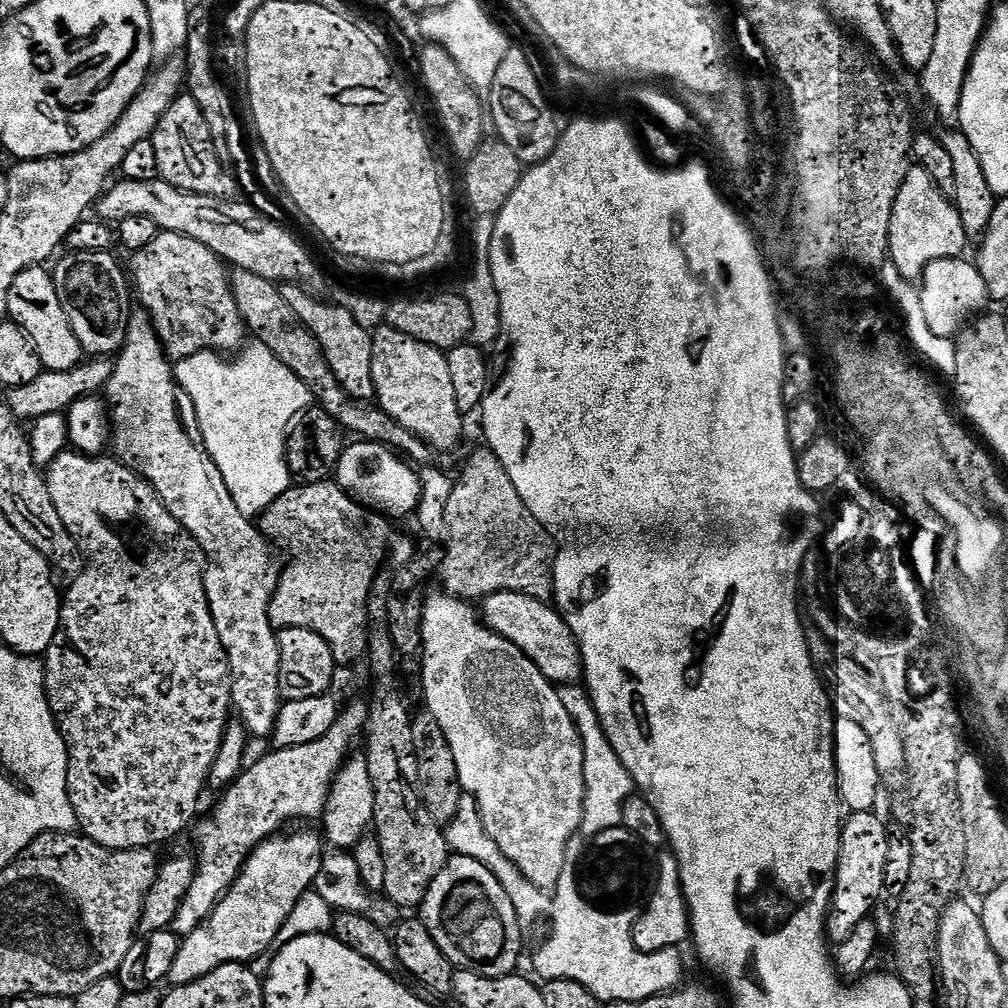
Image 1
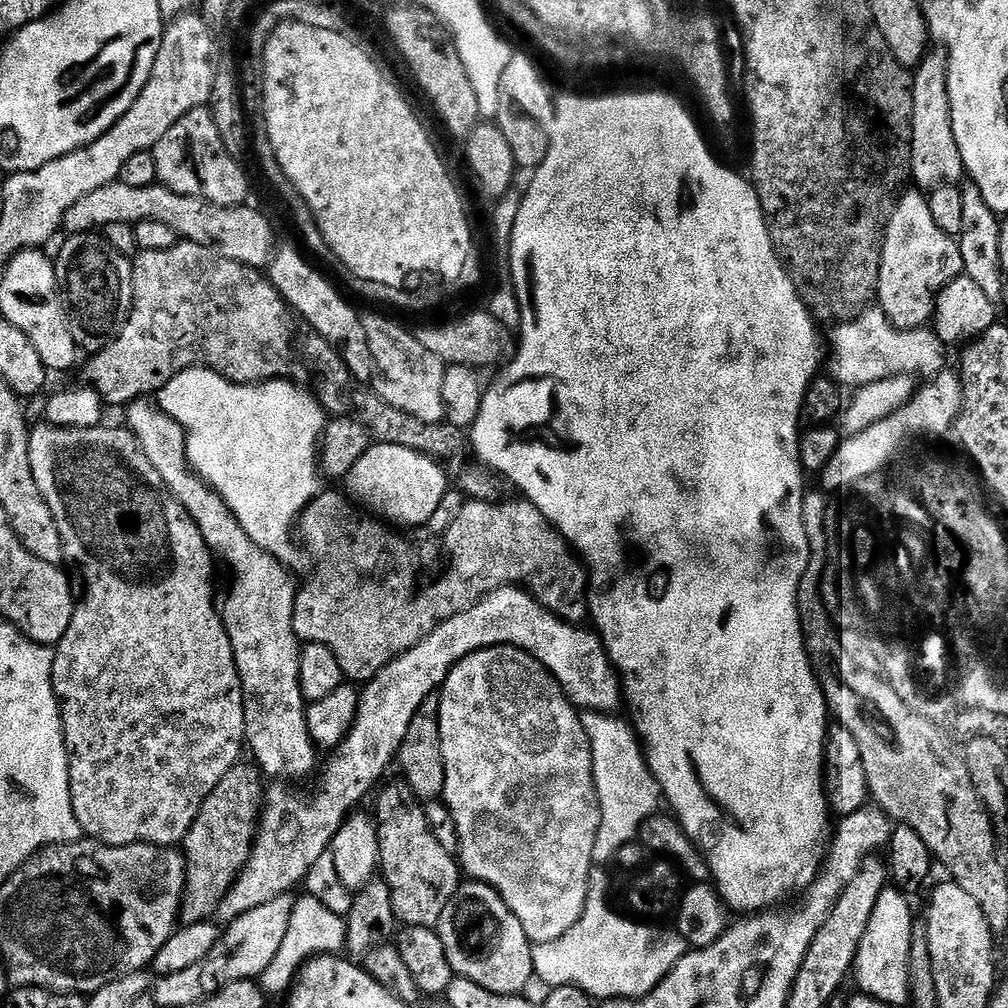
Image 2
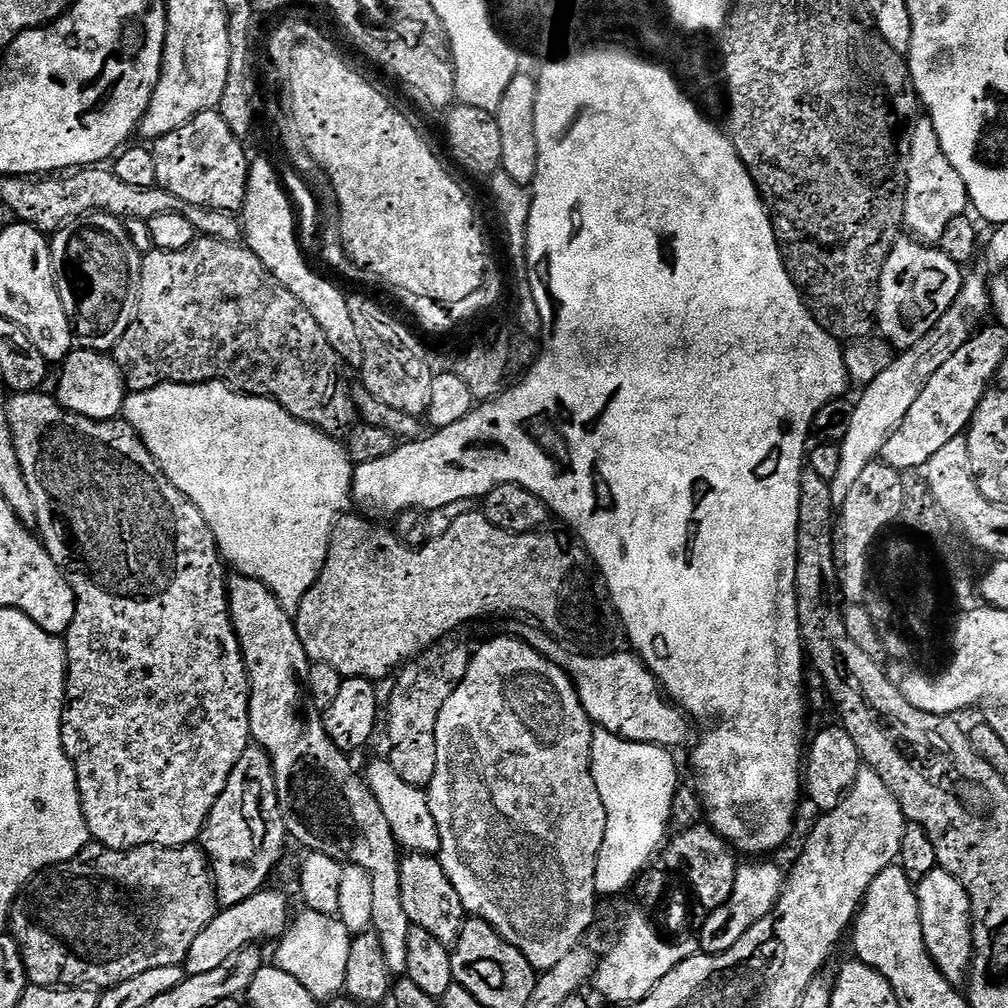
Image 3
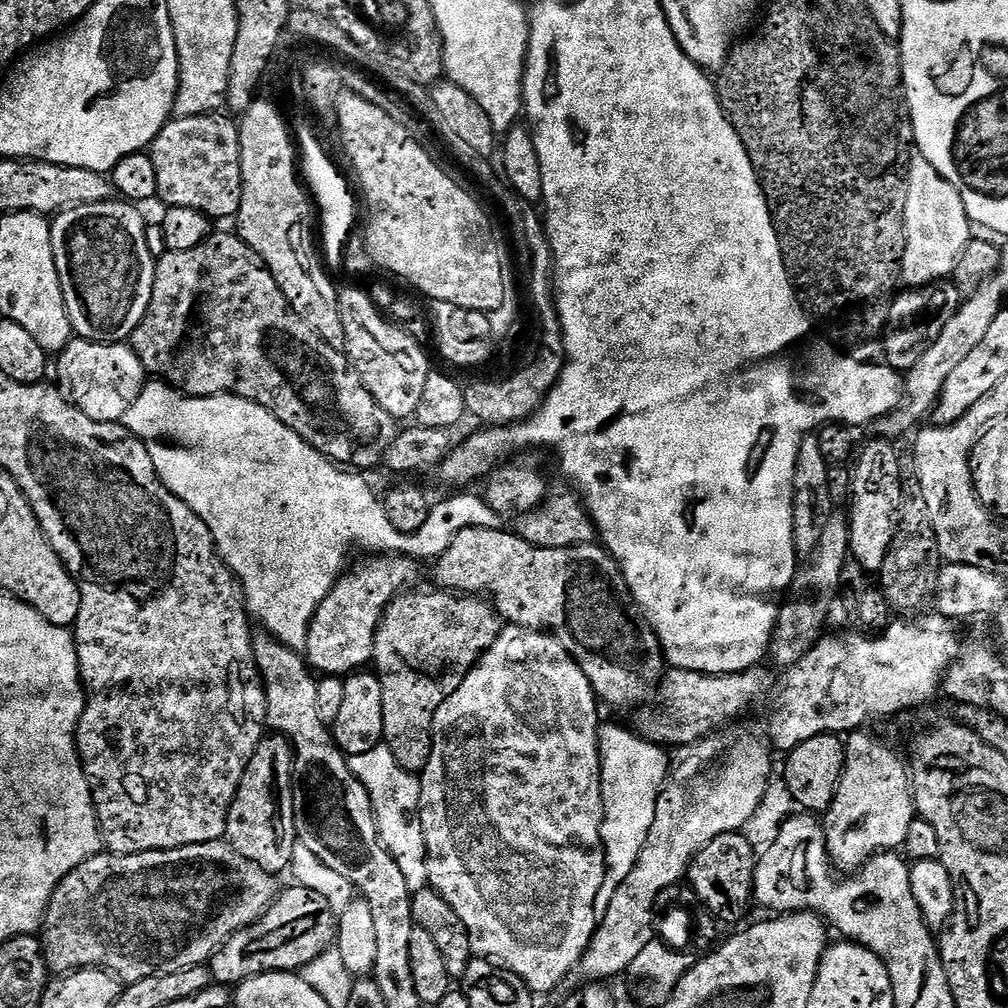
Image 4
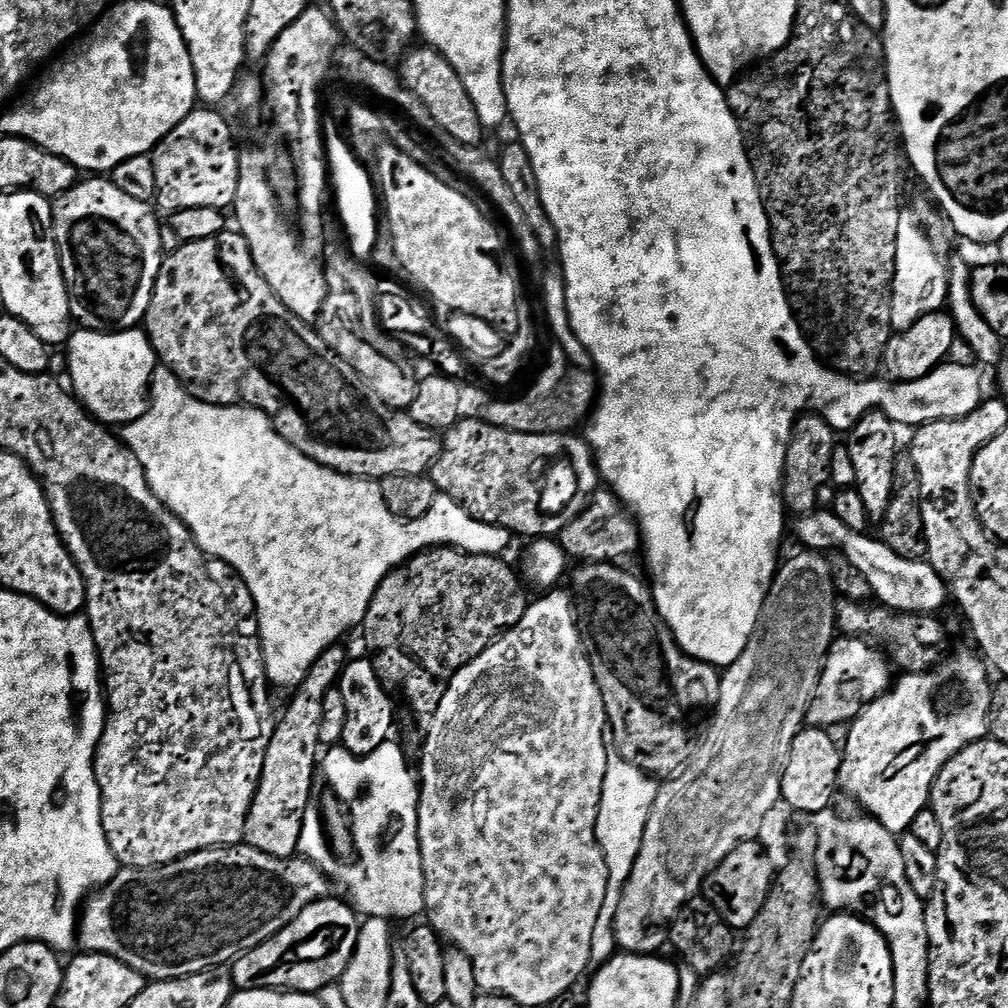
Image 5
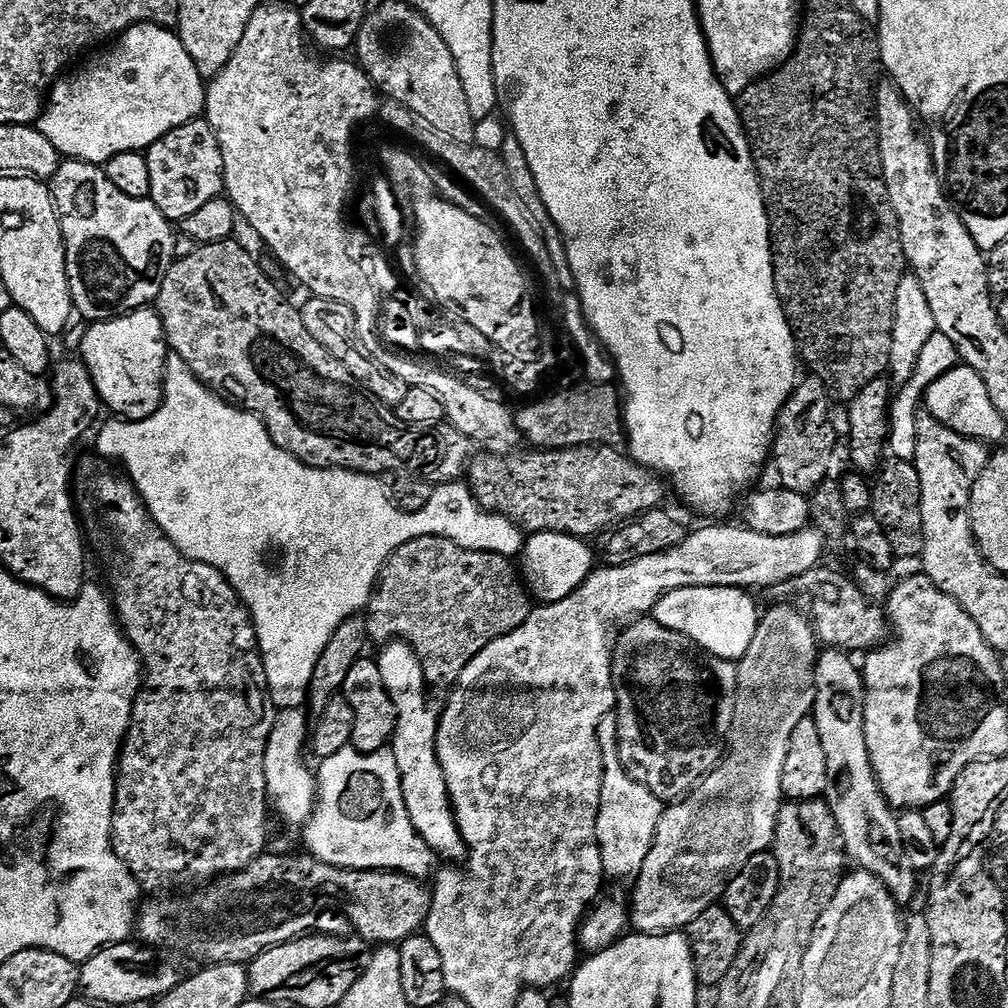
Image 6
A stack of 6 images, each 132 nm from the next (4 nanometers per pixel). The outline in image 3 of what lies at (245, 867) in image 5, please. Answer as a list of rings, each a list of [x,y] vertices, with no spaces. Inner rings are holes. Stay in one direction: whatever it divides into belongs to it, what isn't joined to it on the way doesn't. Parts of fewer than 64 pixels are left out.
[[[92,842],[74,858],[61,864],[55,864],[52,868],[47,868],[45,872],[41,872],[39,876],[35,876],[28,883],[27,888],[20,893],[20,897],[12,903],[10,935],[20,948],[29,985],[38,988],[91,986],[93,989],[103,990],[113,988],[118,982],[126,982],[126,978],[134,978],[134,974],[142,974],[146,970],[154,970],[158,966],[183,965],[194,938],[198,938],[198,934],[202,934],[202,930],[206,930],[206,926],[210,926],[210,922],[216,917],[217,911],[216,886],[212,883],[212,870],[207,856],[204,855],[203,848],[199,846],[159,848],[157,844],[147,844],[141,848],[131,848],[129,852],[119,852]]]

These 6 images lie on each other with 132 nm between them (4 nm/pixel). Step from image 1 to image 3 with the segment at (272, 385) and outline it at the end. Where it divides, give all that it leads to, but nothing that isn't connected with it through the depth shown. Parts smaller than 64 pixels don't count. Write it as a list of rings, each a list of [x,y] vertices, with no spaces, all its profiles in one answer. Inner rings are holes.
[[[223,382],[211,384],[160,384],[157,388],[151,388],[145,392],[128,392],[124,397],[122,409],[123,419],[133,428],[140,440],[150,450],[150,454],[156,459],[156,464],[166,474],[168,481],[176,487],[184,497],[206,518],[210,530],[216,539],[216,545],[220,547],[221,557],[229,565],[232,564],[237,573],[249,576],[258,582],[262,582],[278,598],[278,602],[289,610],[299,609],[300,604],[306,598],[306,594],[316,585],[320,571],[324,569],[324,563],[328,557],[328,543],[332,537],[332,527],[336,521],[345,515],[353,507],[352,503],[352,459],[347,454],[345,445],[340,444],[335,435],[323,432],[320,428],[310,426],[298,418],[294,418],[278,402],[267,400],[265,396],[247,395]]]

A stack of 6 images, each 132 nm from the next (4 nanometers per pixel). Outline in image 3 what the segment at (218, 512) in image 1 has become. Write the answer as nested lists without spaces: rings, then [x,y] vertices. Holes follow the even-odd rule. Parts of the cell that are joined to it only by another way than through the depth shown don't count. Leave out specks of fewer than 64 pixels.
[[[232,574],[227,577],[228,613],[232,615],[232,625],[244,655],[244,665],[248,671],[248,709],[250,710],[250,730],[255,747],[266,750],[274,766],[274,782],[278,786],[278,802],[284,819],[284,830],[308,848],[309,853],[329,856],[341,860],[341,865],[362,866],[374,882],[374,914],[371,931],[378,934],[378,940],[386,954],[386,966],[393,977],[400,978],[406,973],[408,951],[406,941],[410,939],[411,922],[406,918],[400,891],[400,862],[402,852],[396,849],[396,836],[392,833],[393,821],[388,819],[385,805],[374,798],[365,777],[352,769],[349,757],[326,734],[322,723],[321,709],[306,698],[306,677],[310,661],[302,642],[296,633],[296,621],[289,609],[278,602],[278,598],[262,582],[249,576]]]

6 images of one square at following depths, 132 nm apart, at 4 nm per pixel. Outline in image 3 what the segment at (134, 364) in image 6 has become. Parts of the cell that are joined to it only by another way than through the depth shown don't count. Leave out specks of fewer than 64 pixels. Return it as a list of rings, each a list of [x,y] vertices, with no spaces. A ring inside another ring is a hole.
[[[74,350],[62,361],[58,371],[60,371],[60,377],[56,380],[54,395],[66,411],[85,416],[91,420],[114,420],[121,415],[124,407],[126,385],[124,373],[120,371],[120,367],[117,366],[111,355],[91,350]]]

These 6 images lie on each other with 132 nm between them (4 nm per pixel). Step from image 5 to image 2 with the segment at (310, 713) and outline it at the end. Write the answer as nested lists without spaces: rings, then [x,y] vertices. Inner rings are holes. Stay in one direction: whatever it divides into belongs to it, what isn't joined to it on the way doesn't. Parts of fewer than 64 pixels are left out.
[[[236,764],[226,778],[214,786],[198,818],[194,818],[190,830],[184,835],[182,855],[186,882],[179,918],[183,926],[194,926],[213,919],[222,898],[226,898],[250,858],[252,846],[256,843],[260,813],[264,811],[266,780],[259,767],[249,764]]]

